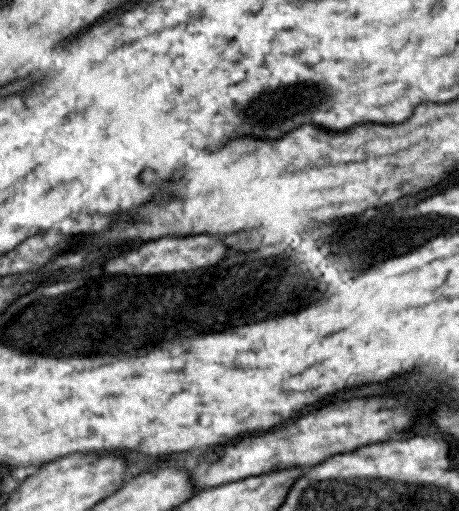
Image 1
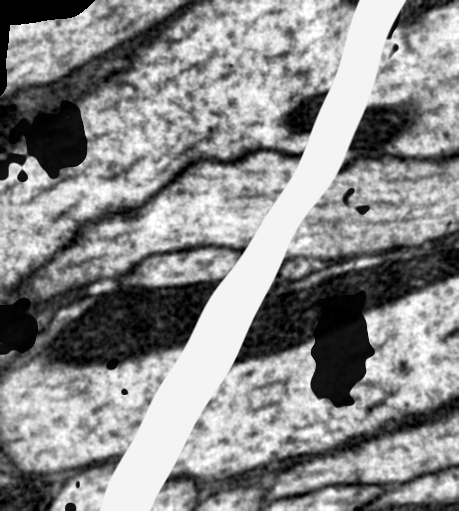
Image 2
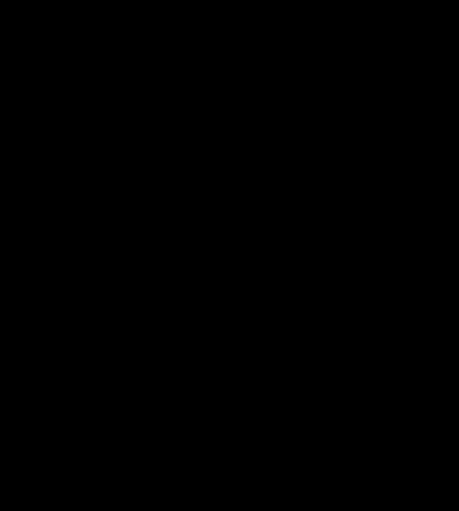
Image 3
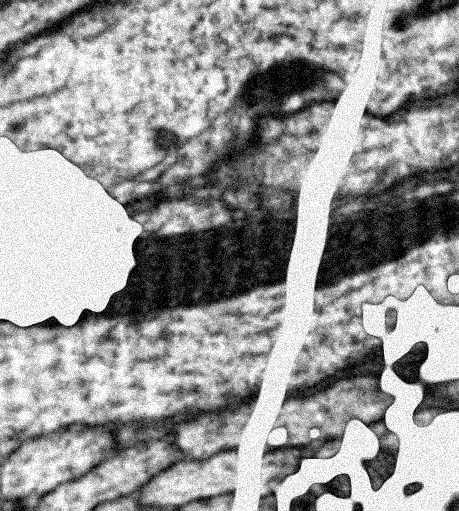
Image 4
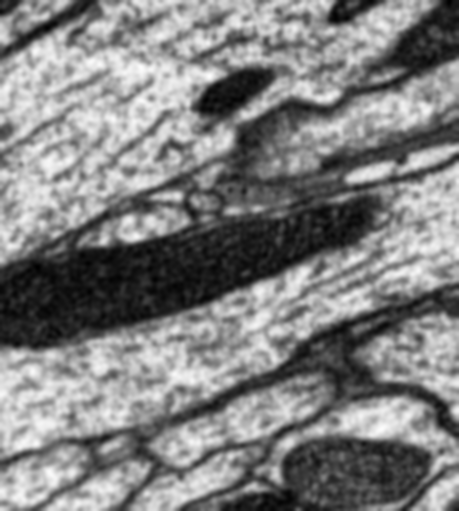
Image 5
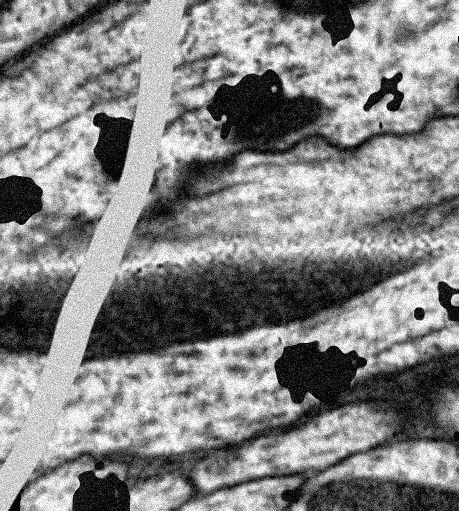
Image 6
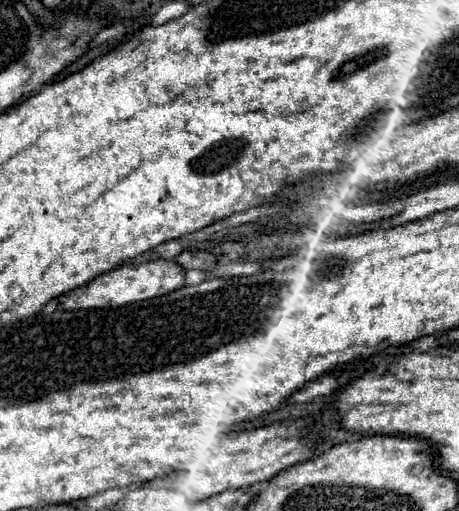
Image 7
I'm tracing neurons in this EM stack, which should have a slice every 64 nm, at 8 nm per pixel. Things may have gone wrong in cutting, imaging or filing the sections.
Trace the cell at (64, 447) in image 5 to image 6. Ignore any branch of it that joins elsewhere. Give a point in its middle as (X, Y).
(68, 495)

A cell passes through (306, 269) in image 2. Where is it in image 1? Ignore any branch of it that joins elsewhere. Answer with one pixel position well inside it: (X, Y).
(248, 240)

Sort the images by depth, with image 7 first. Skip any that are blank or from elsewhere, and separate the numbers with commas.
7, 5, 4, 6, 1, 2

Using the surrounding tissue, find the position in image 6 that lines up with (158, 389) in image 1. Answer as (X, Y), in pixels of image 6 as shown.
(172, 388)

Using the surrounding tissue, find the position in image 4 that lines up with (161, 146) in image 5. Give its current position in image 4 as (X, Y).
(194, 140)

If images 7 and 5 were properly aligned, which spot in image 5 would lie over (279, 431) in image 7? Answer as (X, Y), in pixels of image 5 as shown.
(274, 389)

